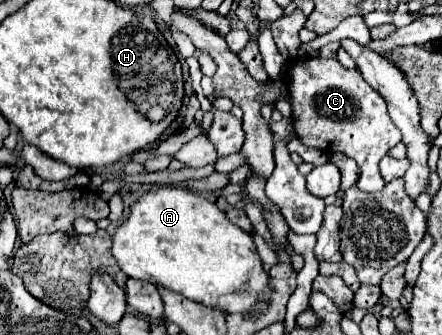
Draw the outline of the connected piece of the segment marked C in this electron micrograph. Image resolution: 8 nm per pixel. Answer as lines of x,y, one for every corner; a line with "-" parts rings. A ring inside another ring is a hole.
313,57
295,61
289,67
291,101
293,101
293,127
299,141
307,147
327,149
329,153
345,153
361,167
357,185
367,191
379,191
385,181
379,175
379,161
391,147
401,141
401,131
393,125
385,99
367,85
357,69
345,69
335,57

